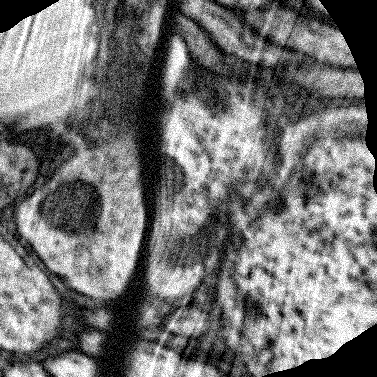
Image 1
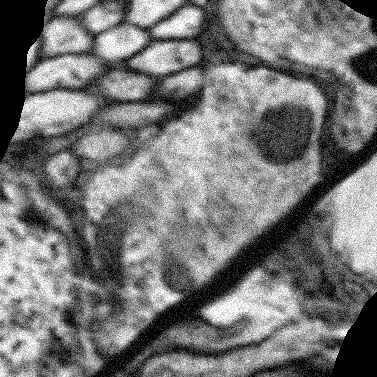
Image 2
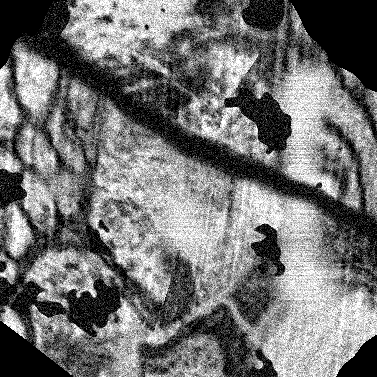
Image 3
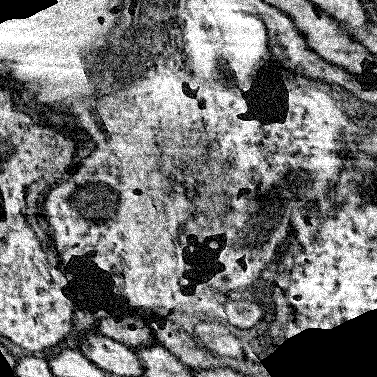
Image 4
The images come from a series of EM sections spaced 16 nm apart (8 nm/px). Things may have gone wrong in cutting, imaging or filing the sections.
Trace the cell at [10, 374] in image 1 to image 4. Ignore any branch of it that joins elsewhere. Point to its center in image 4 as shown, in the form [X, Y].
[34, 371]

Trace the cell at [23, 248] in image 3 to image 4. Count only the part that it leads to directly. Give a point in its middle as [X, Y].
[71, 365]

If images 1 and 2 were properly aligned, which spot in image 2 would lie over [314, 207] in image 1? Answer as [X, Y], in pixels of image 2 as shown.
[43, 335]

